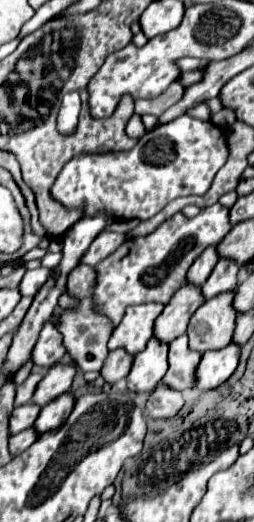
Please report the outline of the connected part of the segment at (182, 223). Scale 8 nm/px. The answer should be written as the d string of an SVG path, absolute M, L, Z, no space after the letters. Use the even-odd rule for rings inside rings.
M215 203L211 207L201 209L193 219L183 217L181 213L173 215L165 223L161 223L153 233L139 239L127 239L115 253L95 265L97 285L95 285L95 303L97 309L107 315L115 325L121 321L127 305L139 303L167 303L177 287L185 283L187 269L191 263L207 249L229 233L229 207Z

